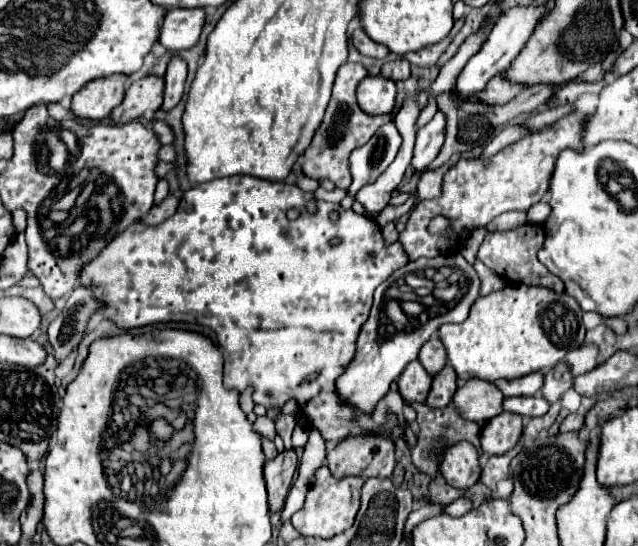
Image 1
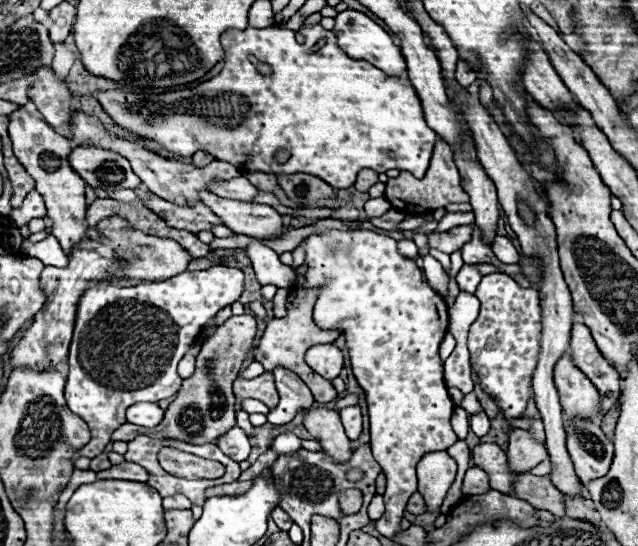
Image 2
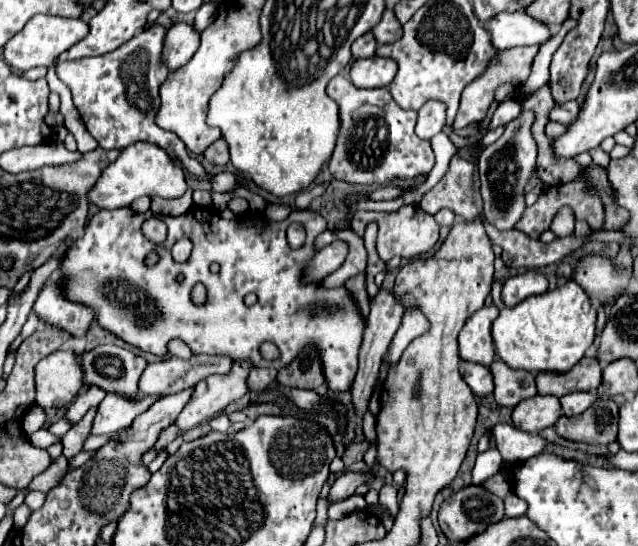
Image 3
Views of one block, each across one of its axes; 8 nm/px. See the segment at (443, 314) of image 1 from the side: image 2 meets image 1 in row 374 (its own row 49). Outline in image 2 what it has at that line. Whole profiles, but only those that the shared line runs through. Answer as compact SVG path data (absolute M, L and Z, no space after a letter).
M344 10L340 12L336 18L334 18L334 28L332 32L336 34L338 38L338 46L350 56L350 58L356 58L356 60L368 60L372 62L376 68L384 70L386 74L390 76L404 76L406 74L406 62L402 58L402 52L398 46L394 46L390 34L378 26L374 20L370 20L366 14L362 12L356 12L356 10Z

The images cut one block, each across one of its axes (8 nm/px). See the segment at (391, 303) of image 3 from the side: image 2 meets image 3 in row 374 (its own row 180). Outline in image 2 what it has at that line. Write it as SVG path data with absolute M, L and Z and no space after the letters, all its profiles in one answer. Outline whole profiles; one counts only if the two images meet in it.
M360 170L358 172L358 178L356 178L356 190L360 190L360 192L368 192L368 188L370 186L374 186L378 182L378 172L374 172L374 170Z

